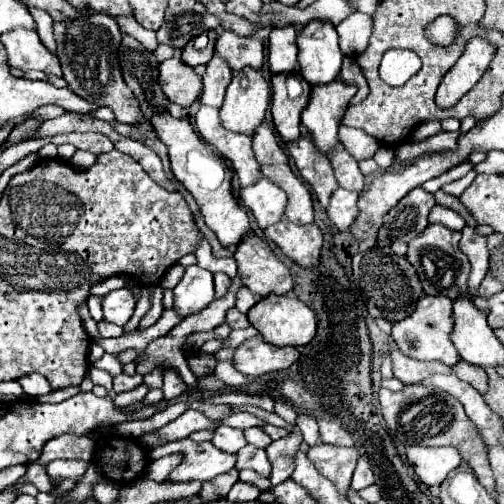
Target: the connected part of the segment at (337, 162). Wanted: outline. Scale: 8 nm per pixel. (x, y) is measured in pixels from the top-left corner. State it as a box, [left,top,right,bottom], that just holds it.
[329,144,363,192]

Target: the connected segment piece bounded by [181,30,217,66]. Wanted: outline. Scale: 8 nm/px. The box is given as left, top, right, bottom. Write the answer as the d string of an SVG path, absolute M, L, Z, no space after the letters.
M211 30L211 32L209 32L209 44L207 44L207 48L203 48L203 50L195 50L195 48L193 48L193 42L189 42L189 44L181 50L181 60L183 60L185 64L189 64L189 66L207 64L207 62L211 60L211 56L213 56L215 38L217 38L217 32Z

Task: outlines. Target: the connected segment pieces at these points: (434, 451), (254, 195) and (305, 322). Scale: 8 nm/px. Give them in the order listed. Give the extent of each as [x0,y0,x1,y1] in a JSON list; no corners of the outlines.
[[407,446,461,486],[239,176,287,228],[249,294,317,346]]

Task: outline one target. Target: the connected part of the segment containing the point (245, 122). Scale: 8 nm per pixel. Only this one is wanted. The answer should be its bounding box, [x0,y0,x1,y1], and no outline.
[221,66,271,136]

